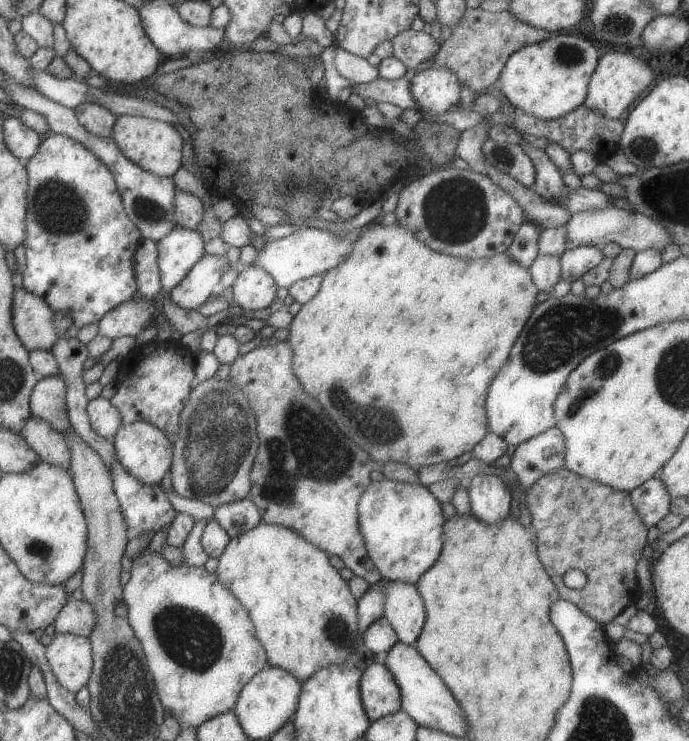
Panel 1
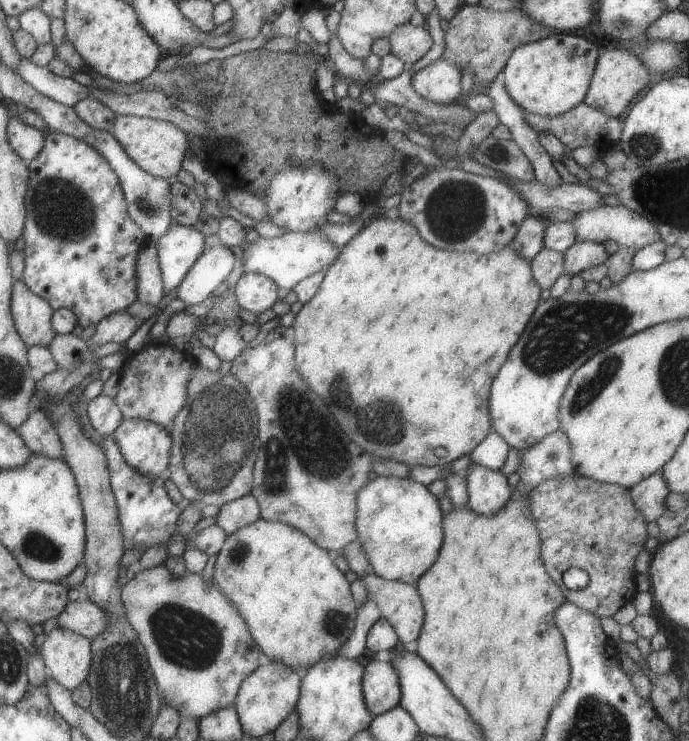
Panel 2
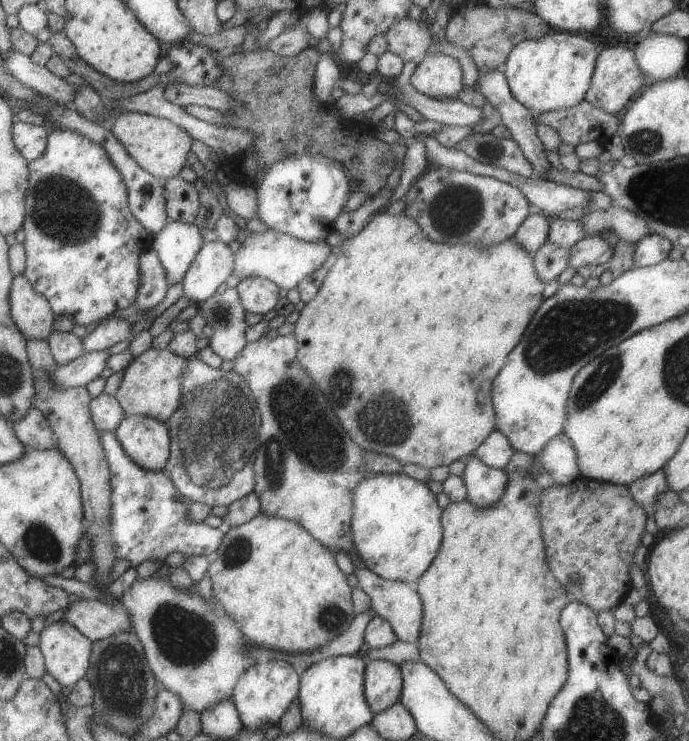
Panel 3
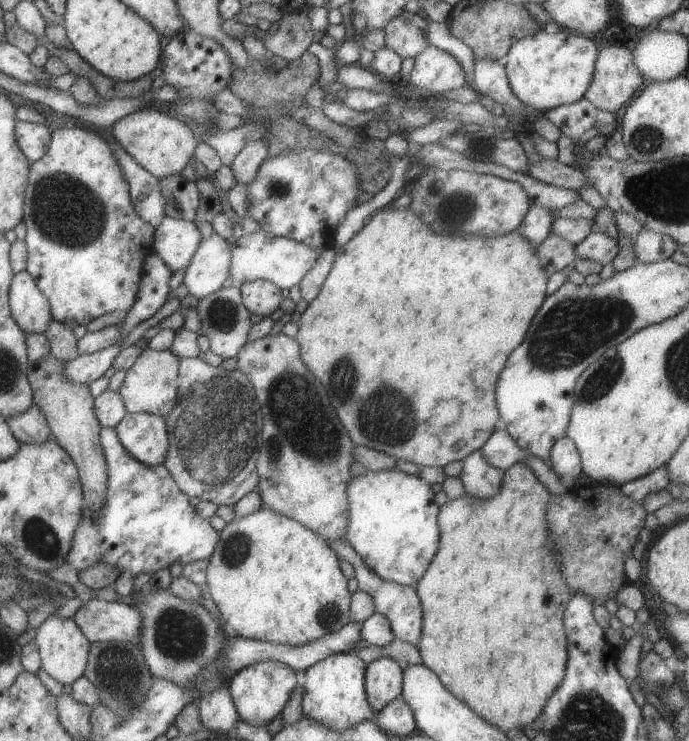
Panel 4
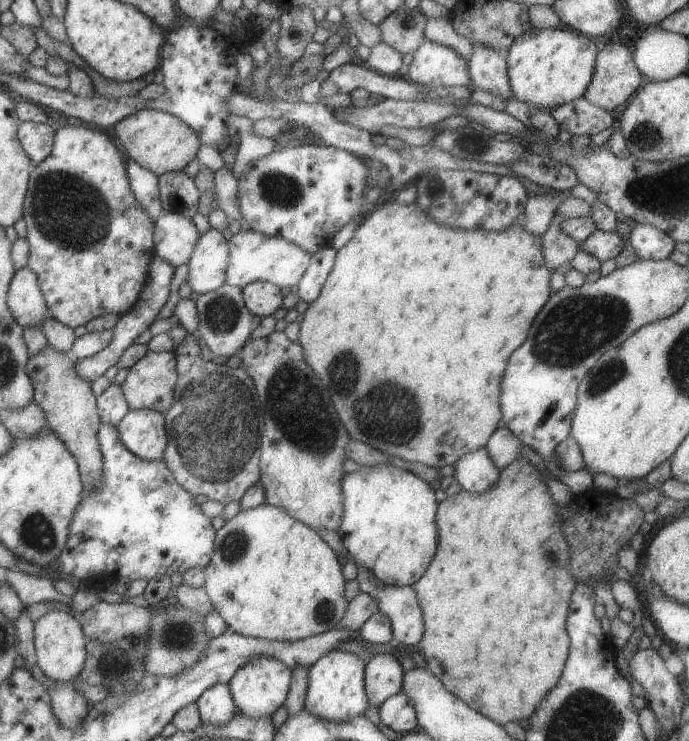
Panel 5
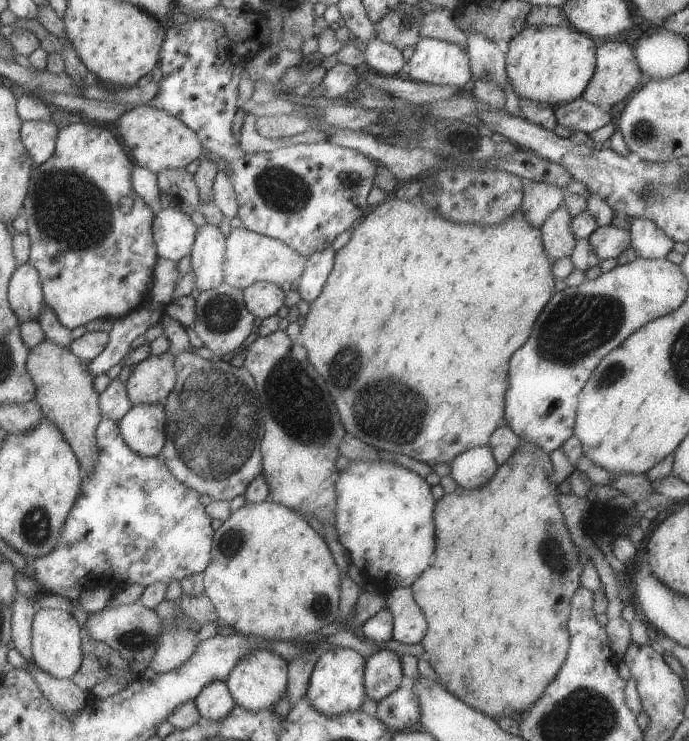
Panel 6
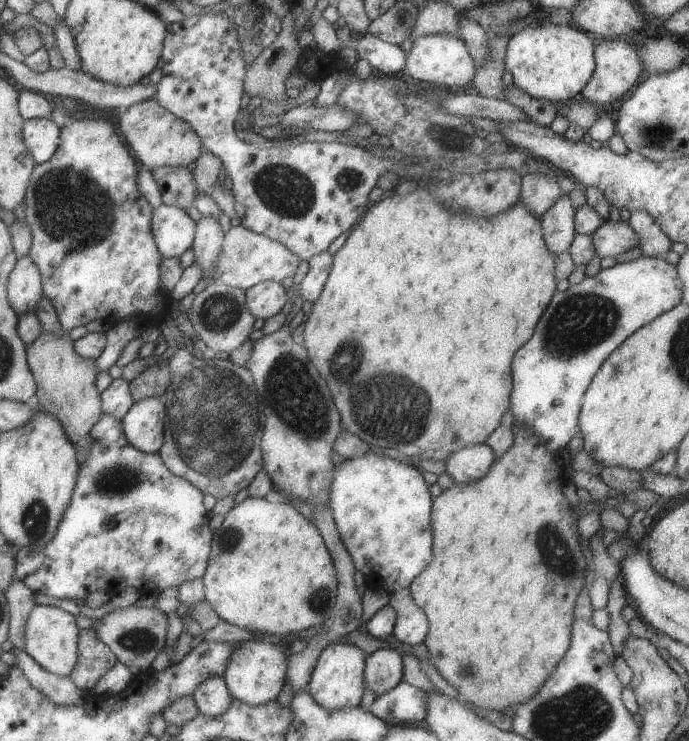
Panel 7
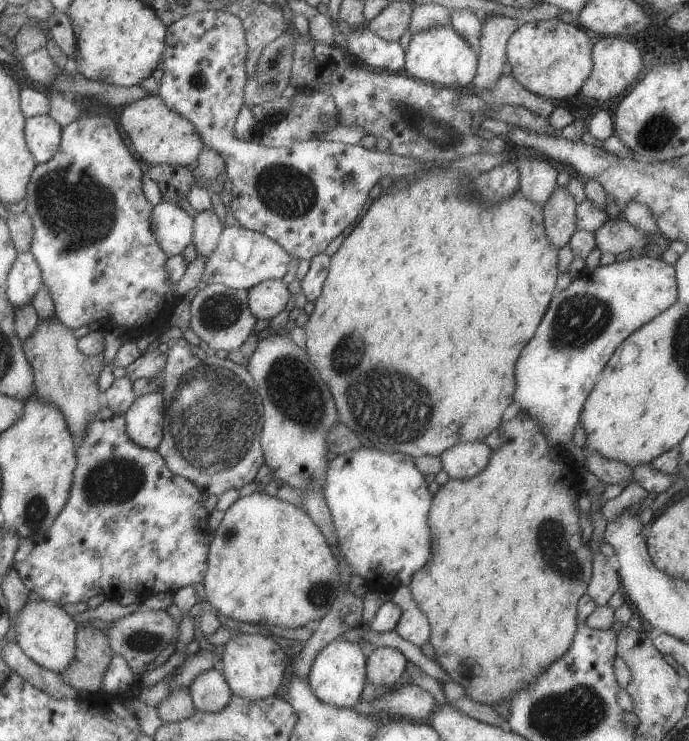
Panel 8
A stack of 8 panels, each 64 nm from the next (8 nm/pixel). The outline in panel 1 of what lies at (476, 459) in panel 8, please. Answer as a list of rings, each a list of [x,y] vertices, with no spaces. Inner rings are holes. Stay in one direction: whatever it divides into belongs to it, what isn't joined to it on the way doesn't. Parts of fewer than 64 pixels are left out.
[[[479,473],[466,481],[471,516],[487,524],[499,524],[510,517],[512,498],[502,478]]]

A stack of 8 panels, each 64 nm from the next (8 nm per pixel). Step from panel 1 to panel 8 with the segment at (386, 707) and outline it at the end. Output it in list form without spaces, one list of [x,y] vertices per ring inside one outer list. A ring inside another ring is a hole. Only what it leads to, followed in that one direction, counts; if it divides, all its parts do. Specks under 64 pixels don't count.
[[[375,647],[367,654],[366,678],[377,691],[393,688],[406,672],[407,660],[392,647]]]

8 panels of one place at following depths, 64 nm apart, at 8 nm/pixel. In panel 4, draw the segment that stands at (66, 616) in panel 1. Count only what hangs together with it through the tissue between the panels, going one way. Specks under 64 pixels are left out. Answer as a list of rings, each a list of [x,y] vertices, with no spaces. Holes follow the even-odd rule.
[[[91,599],[83,603],[71,618],[90,643],[117,641],[140,644],[141,616],[125,603]]]

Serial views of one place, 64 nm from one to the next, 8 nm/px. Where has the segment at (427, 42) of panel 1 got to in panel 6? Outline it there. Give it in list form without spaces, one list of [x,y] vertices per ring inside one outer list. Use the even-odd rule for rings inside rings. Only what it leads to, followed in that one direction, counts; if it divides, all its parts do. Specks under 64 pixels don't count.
[[[399,2],[381,20],[373,23],[375,37],[402,51],[405,46],[417,44],[421,22],[423,12],[419,7]]]

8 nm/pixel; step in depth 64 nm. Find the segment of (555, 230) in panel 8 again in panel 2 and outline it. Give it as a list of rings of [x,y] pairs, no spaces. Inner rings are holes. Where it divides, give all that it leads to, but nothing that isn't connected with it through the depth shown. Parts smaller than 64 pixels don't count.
[[[541,249],[530,262],[531,276],[540,290],[549,290],[563,273],[563,253]]]

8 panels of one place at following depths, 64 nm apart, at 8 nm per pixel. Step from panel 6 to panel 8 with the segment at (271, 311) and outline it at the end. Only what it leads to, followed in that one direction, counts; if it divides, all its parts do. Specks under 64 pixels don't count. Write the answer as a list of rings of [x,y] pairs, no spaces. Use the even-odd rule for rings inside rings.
[[[268,279],[248,289],[248,308],[257,320],[270,320],[280,314],[292,295],[281,279]]]

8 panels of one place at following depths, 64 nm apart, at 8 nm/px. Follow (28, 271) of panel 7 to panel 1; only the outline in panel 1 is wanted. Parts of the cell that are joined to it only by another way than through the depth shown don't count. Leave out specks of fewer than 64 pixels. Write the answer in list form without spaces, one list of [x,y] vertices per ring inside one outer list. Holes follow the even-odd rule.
[[[23,287],[14,288],[12,296],[13,330],[17,338],[19,338],[19,342],[21,342],[28,352],[31,352],[31,350],[49,352],[51,346],[57,342],[59,337],[53,324],[53,311],[47,306],[43,298],[27,292]]]

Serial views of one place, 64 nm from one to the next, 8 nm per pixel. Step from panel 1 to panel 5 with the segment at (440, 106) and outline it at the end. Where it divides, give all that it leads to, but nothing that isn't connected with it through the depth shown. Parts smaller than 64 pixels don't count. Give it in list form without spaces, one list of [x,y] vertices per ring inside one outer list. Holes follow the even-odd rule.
[[[424,40],[412,57],[406,79],[419,86],[457,88],[470,83],[465,60],[451,48]]]

